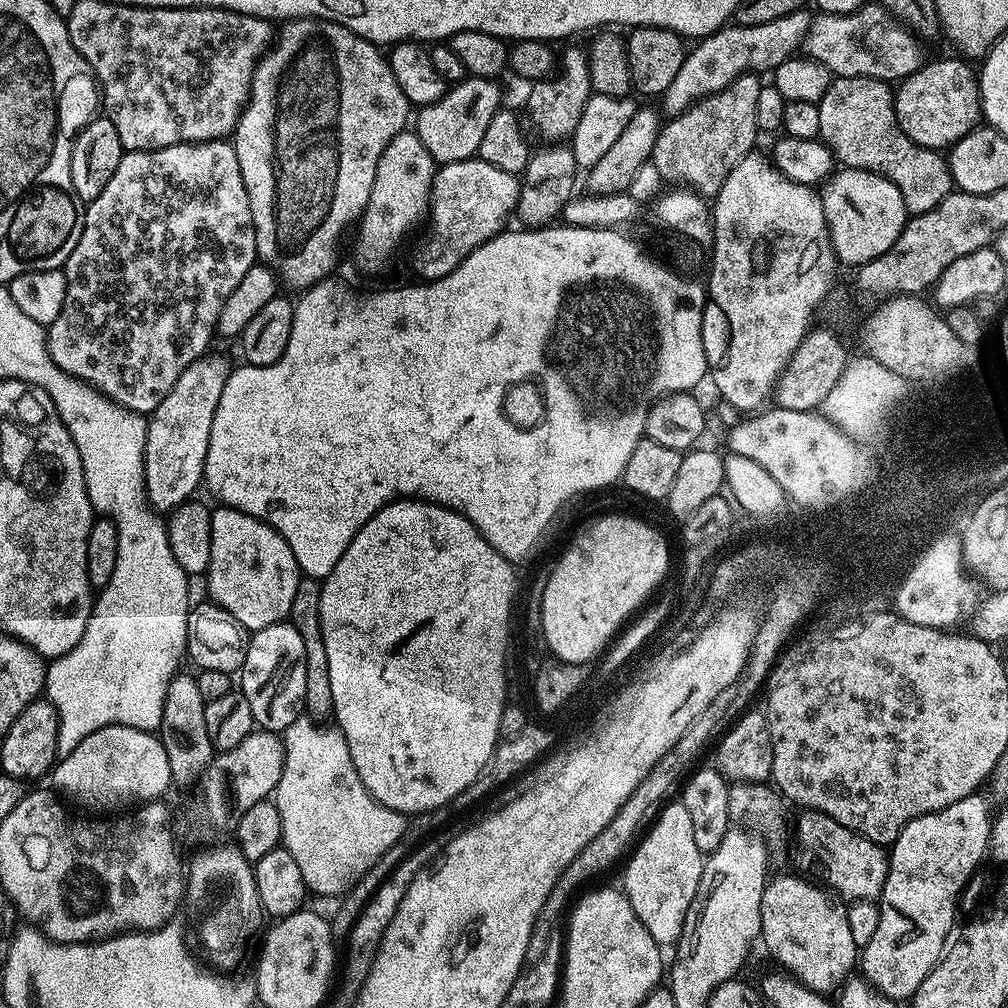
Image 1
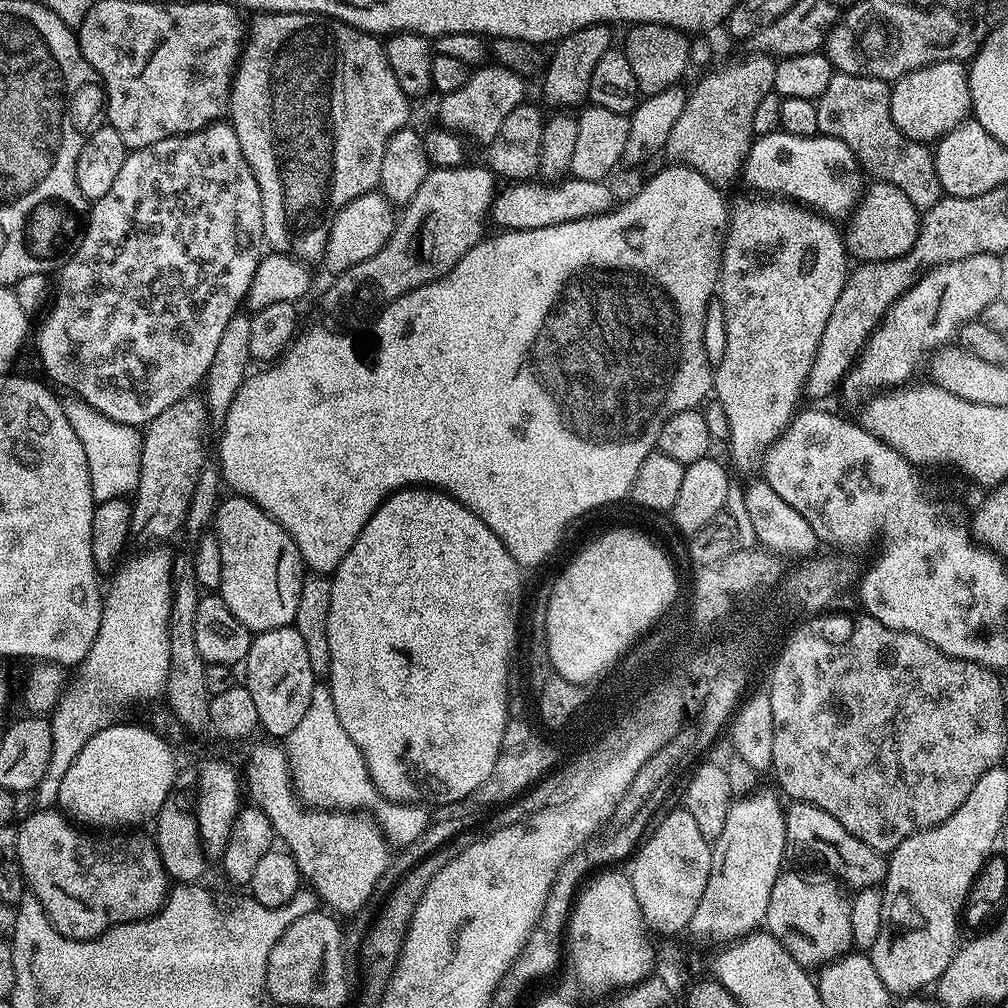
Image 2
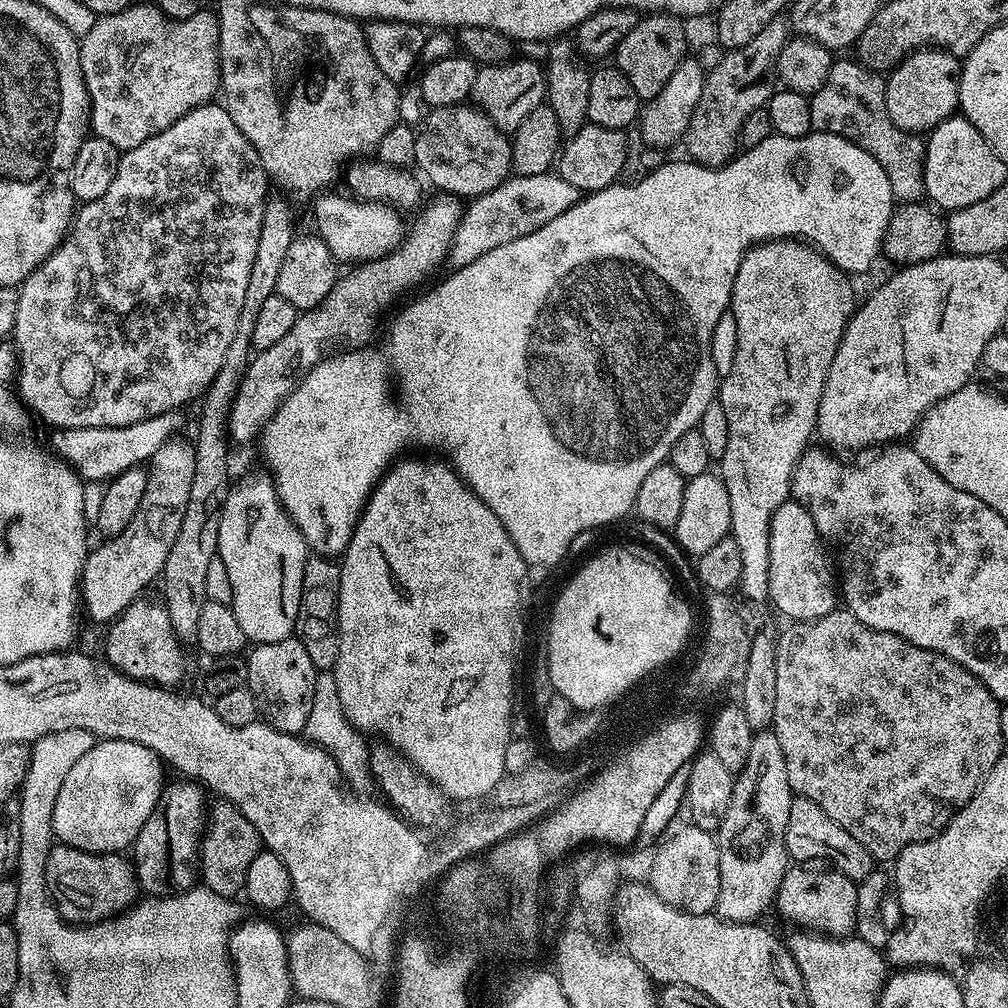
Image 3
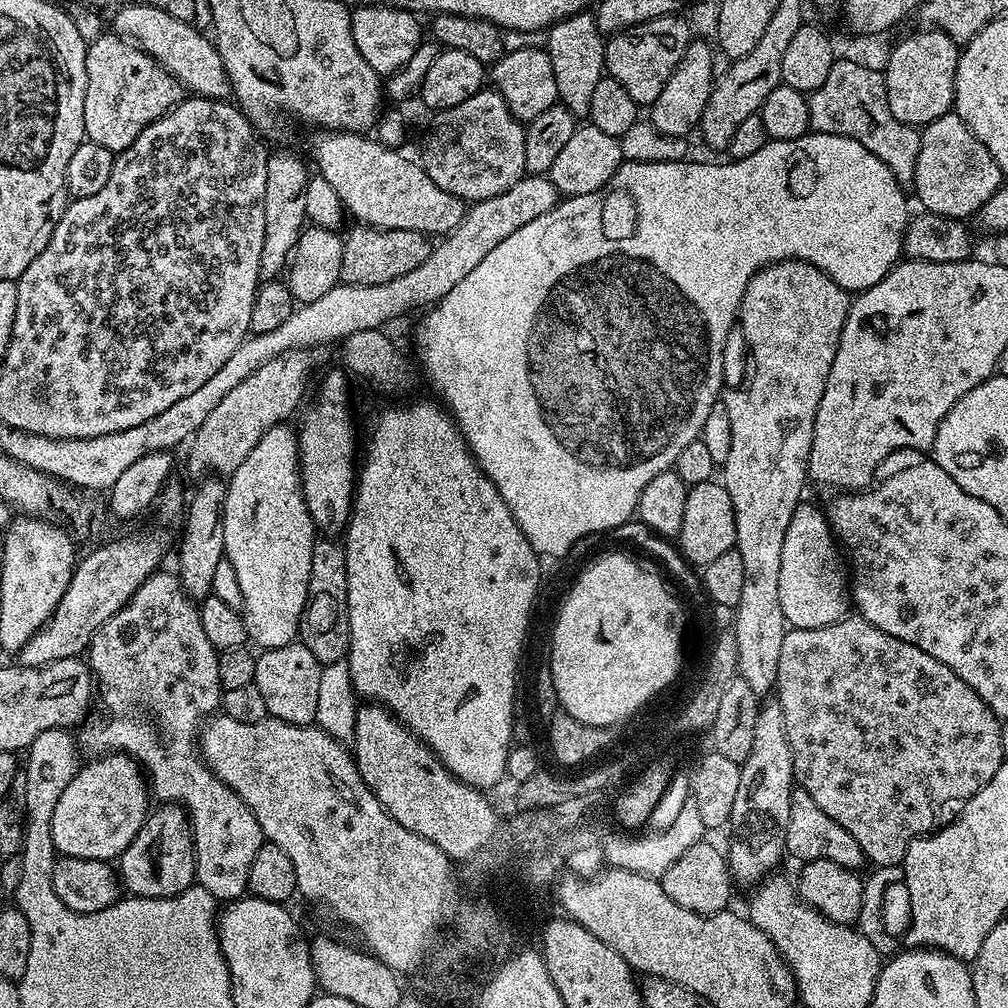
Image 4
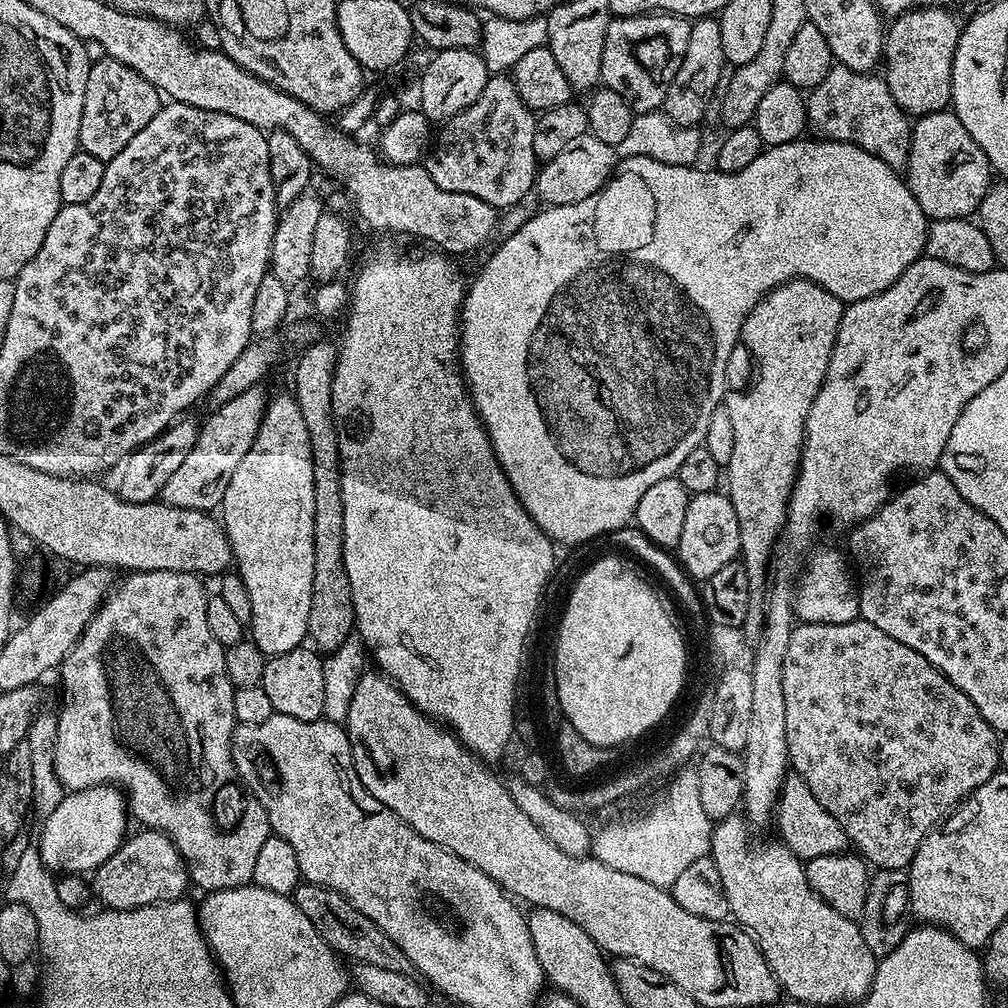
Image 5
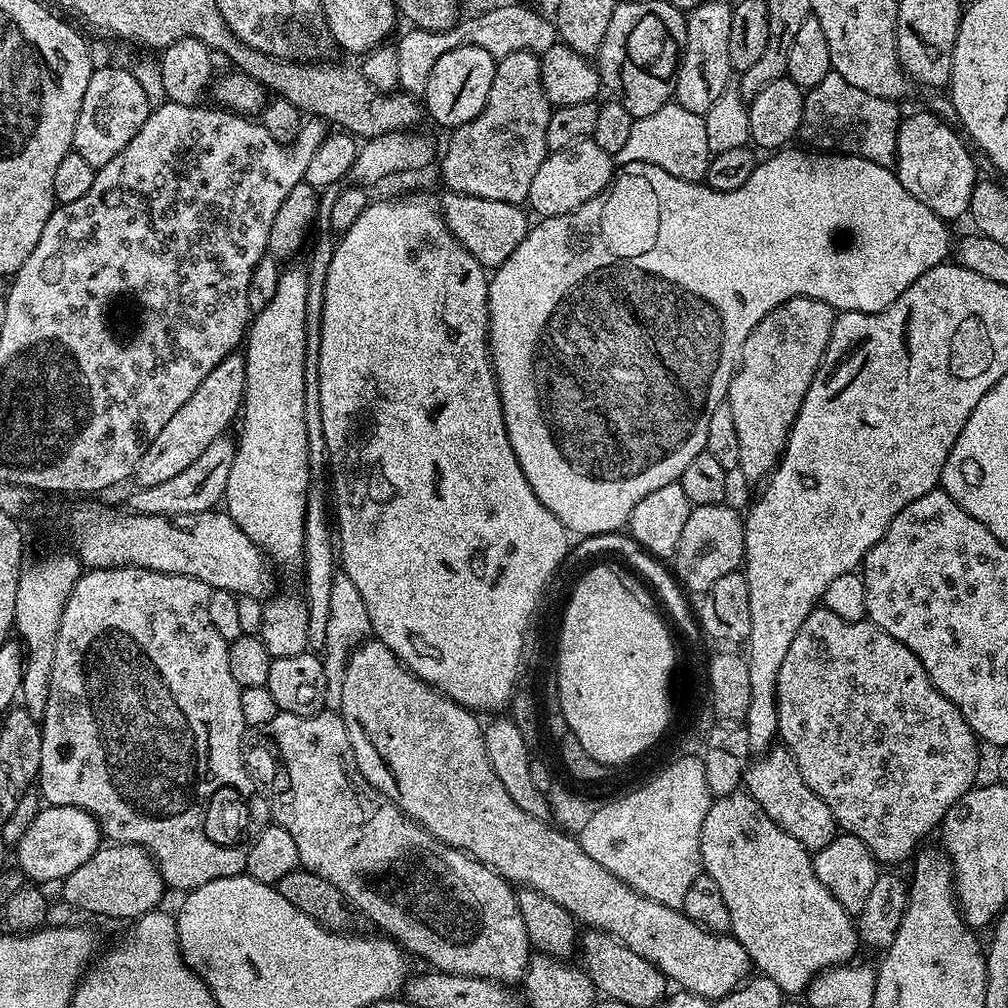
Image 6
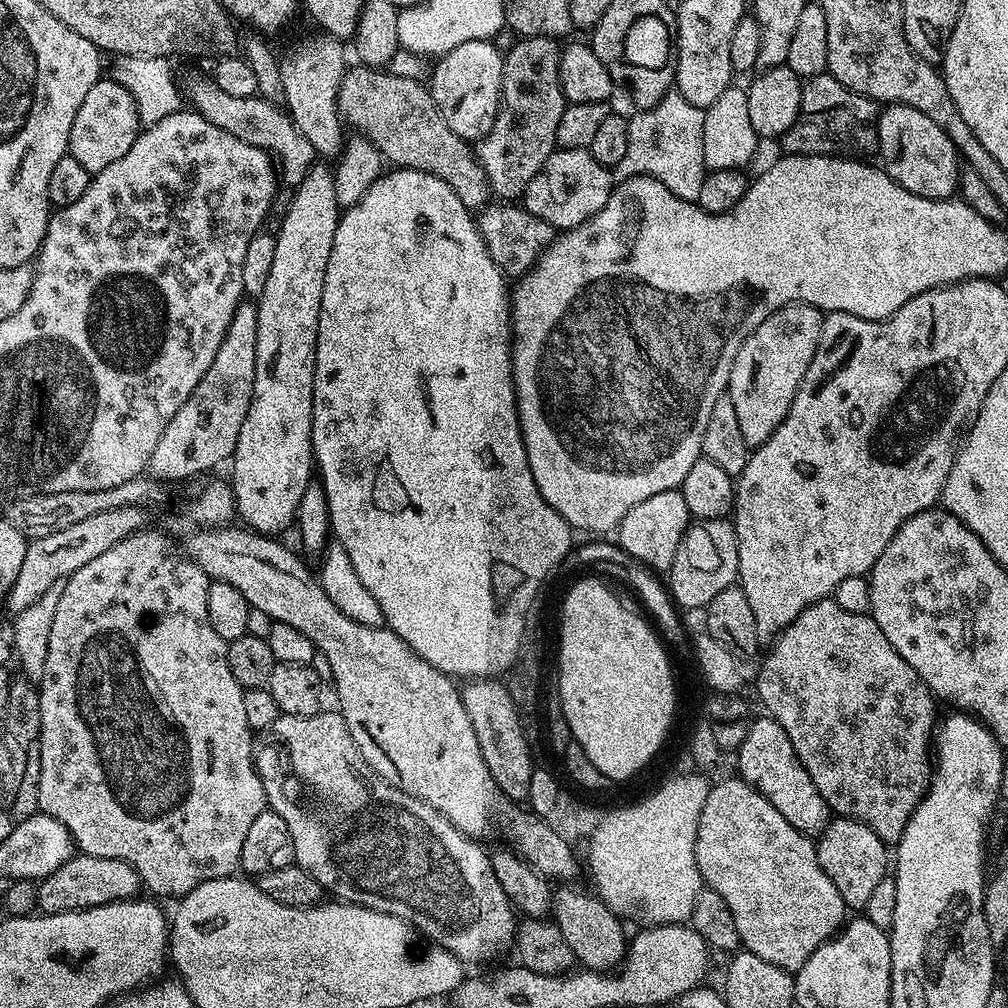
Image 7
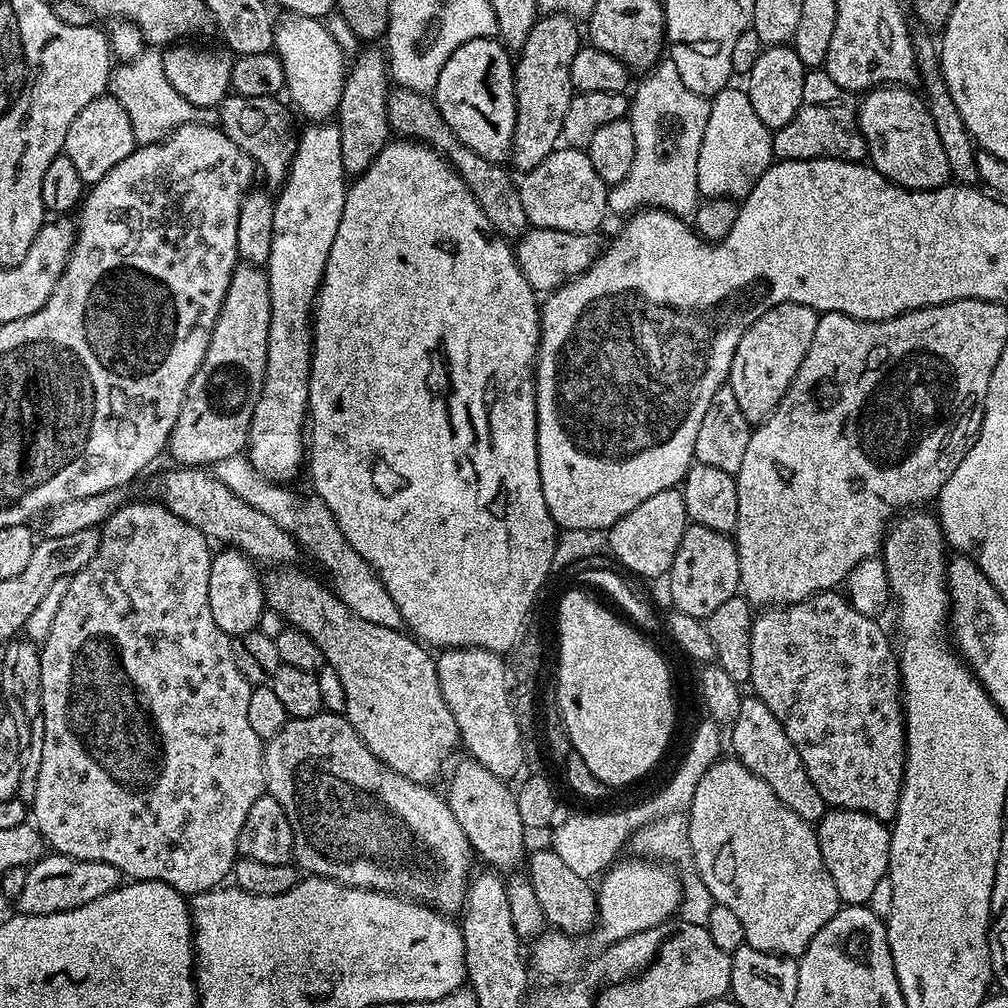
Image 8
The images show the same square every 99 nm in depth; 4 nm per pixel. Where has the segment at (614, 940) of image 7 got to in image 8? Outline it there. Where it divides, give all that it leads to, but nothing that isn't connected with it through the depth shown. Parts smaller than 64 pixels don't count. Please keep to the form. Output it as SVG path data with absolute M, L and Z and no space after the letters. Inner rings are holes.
M544 846L527 857L526 875L534 886L534 895L542 906L544 919L553 929L573 938L593 931L598 920L597 889L589 881L578 878L578 874L574 874L574 870L570 870L570 866L566 866L566 862L562 862L551 847Z

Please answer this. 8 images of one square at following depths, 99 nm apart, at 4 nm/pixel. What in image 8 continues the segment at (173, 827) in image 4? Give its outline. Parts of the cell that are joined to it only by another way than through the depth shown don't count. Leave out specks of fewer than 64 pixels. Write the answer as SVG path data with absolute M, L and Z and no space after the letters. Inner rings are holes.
M59 854L41 855L36 863L28 868L23 889L14 900L15 911L25 916L49 916L55 912L74 910L102 898L121 887L122 874L110 862L76 860L73 856Z

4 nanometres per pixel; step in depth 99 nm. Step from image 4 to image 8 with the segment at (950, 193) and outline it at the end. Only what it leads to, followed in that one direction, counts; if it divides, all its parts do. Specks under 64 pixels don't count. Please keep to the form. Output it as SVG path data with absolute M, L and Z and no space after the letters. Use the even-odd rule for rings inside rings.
M881 86L874 88L871 91L863 93L862 99L858 104L858 115L860 117L860 129L864 135L864 141L868 147L867 159L870 161L872 167L877 168L881 174L899 188L910 188L918 192L928 192L931 188L942 188L949 183L952 171L946 162L946 150L942 150L942 138L938 138L938 130L934 126L934 118L930 118L930 110L927 103L919 95L912 93L913 89L908 86Z

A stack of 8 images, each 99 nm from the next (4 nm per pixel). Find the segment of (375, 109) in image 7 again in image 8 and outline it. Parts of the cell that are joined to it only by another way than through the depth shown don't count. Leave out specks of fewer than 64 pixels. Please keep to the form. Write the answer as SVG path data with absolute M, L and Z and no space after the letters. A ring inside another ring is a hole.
M393 87L388 94L388 126L397 137L427 144L429 148L439 152L450 167L464 179L478 206L482 206L482 214L490 218L493 229L499 235L505 238L519 238L528 231L530 225L526 218L526 210L522 210L522 198L514 176L512 180L503 163L482 158L482 154L474 154L470 146L461 142L454 130L446 126L431 95L409 88Z

